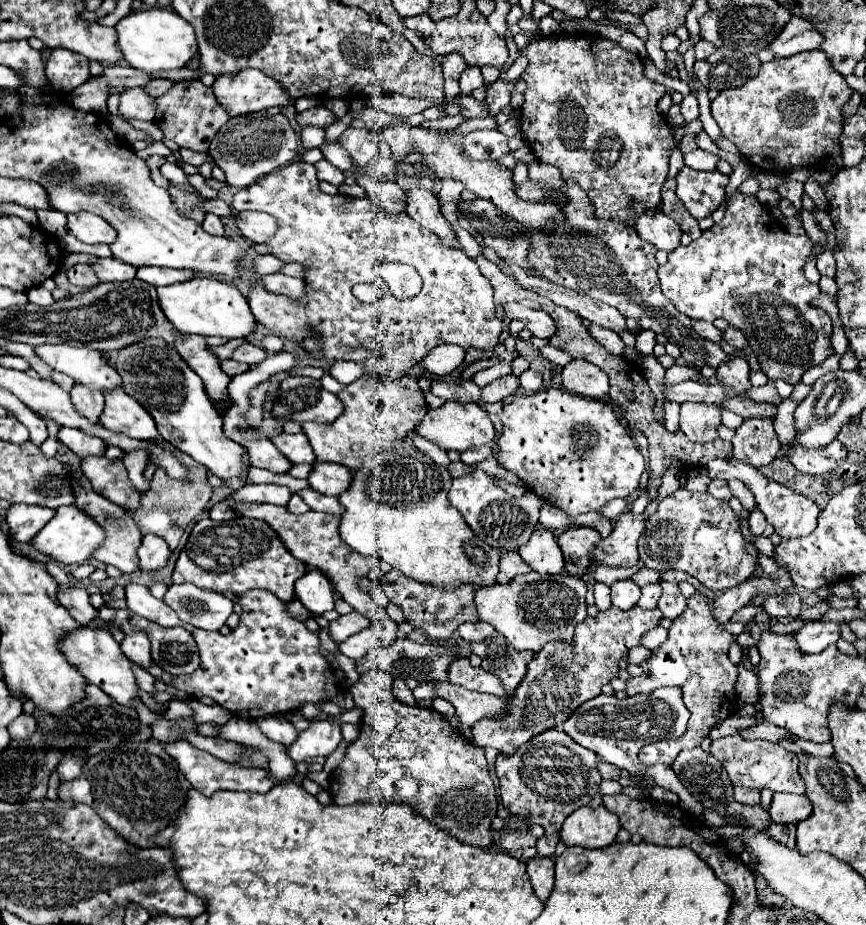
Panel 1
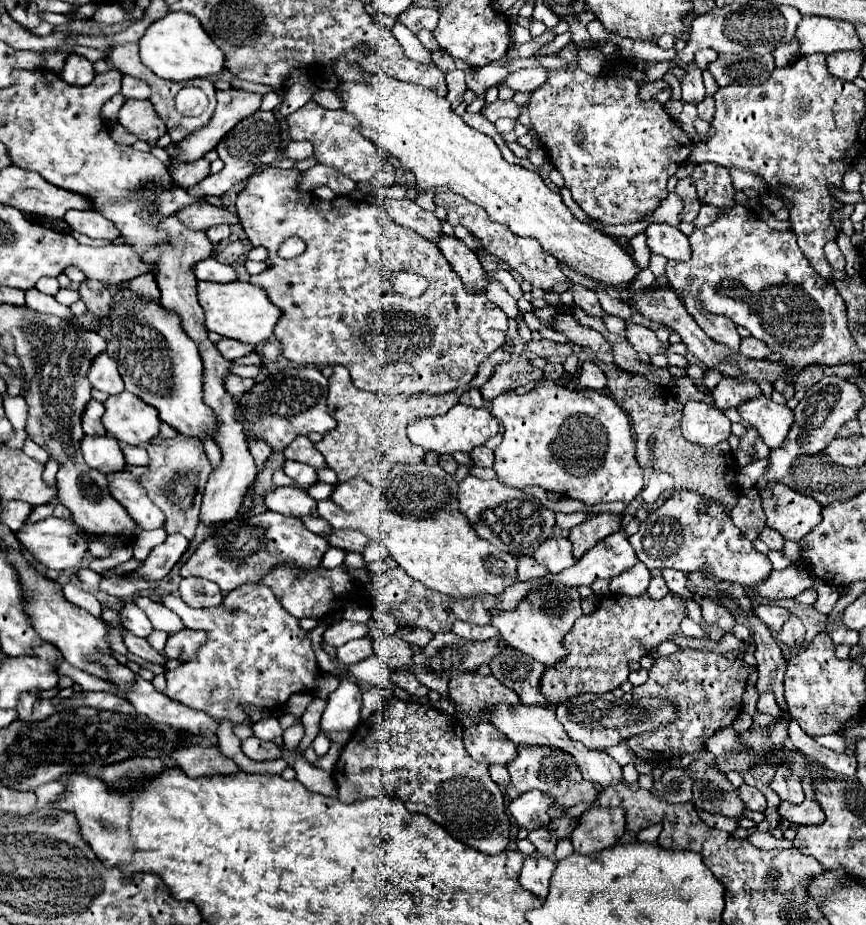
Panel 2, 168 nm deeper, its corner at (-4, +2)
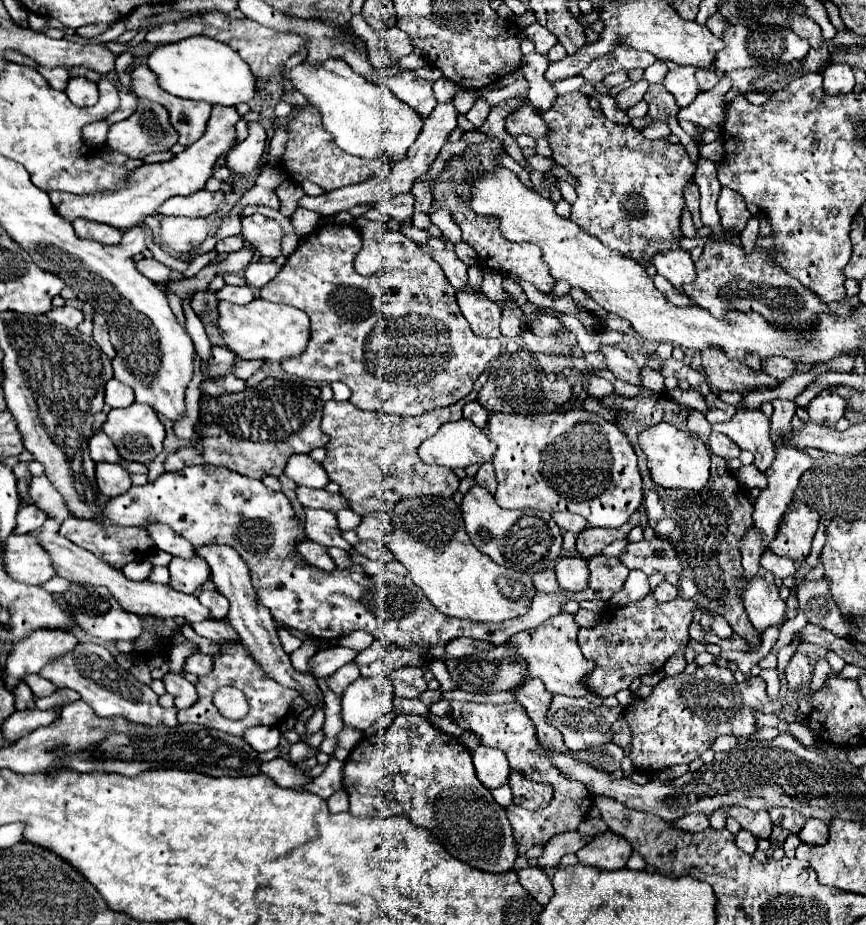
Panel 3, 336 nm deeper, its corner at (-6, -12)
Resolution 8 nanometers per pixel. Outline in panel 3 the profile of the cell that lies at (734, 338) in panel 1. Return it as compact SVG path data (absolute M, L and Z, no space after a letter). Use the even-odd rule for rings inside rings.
M777 356L775 360L767 360L767 364L763 364L761 370L765 370L769 376L773 376L773 378L777 378L777 380L787 380L789 376L795 374L795 368L797 368L797 366L793 366L793 364L795 364L795 362Z

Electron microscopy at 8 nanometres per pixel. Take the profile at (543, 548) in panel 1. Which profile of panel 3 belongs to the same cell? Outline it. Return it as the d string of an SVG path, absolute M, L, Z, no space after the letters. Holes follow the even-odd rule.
M559 558L555 564L555 574L563 590L581 592L589 586L589 568L585 558Z

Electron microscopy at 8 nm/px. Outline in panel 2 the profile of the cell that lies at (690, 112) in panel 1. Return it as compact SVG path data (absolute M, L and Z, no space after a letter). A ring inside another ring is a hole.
M693 68L683 76L681 90L683 90L683 100L691 102L691 104L699 104L705 98L705 86L703 86L699 68Z

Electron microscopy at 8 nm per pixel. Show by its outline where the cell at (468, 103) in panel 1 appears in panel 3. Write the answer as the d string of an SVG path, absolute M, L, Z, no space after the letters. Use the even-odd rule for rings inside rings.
M531 104L529 106L523 106L517 114L509 116L505 126L507 126L507 132L511 136L527 134L527 136L539 140L539 138L545 138L549 134L547 122L541 118L541 114Z

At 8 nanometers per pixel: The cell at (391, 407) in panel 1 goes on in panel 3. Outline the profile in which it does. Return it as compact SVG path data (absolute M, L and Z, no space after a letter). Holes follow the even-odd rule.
M481 374L473 392L467 398L447 408L435 408L419 416L407 416L407 422L399 418L395 420L397 424L389 424L391 418L387 414L359 410L351 402L337 400L325 402L321 430L329 436L329 442L325 446L327 456L323 460L323 468L329 480L343 486L341 494L351 502L351 508L361 516L377 510L391 512L393 506L405 498L417 496L451 498L457 492L459 478L453 474L453 470L445 466L425 466L417 456L417 448L425 438L433 436L433 432L437 432L445 422L461 420L463 406L471 400L477 400L477 392L485 382L487 374Z

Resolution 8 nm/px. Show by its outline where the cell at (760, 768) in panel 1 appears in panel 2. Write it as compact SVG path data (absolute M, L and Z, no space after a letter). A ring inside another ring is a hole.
M785 762L777 768L773 780L769 786L779 794L781 800L789 800L793 804L799 804L805 800L805 792L801 788L801 780L791 774L791 762Z

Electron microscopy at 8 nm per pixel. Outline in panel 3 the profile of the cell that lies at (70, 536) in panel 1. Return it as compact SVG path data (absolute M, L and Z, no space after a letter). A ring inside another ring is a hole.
M11 534L3 542L3 564L7 574L23 584L43 584L55 576L45 548L29 534Z

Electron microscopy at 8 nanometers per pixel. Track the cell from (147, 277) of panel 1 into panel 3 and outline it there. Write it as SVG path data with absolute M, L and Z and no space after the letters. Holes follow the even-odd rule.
M223 286L217 292L217 296L219 296L219 300L229 300L229 302L241 304L241 306L249 304L255 298L253 290L249 286L243 286L243 288L239 288L239 286Z

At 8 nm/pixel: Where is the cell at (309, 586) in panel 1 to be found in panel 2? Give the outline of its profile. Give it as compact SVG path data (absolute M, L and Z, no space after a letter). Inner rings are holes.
M329 548L329 550L325 552L323 560L321 560L321 568L333 570L333 568L341 566L343 560L345 560L345 552L343 552L343 550L333 550L333 548Z

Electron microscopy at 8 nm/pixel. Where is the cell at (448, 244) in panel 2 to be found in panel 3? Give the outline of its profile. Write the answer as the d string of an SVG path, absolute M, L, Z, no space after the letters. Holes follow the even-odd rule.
M467 288L467 292L457 292L457 304L469 322L471 330L483 338L499 338L501 308L485 298L481 292Z

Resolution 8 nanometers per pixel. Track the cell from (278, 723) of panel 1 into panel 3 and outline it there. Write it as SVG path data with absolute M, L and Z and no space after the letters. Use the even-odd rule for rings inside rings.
M255 726L255 728L245 730L245 734L243 734L243 740L247 740L247 744L251 744L257 752L267 752L267 750L277 748L279 738L281 738L281 732L275 726L271 726L271 728Z

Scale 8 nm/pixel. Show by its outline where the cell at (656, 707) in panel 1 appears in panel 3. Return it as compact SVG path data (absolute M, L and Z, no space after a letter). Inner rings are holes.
M553 696L551 706L547 710L551 726L555 726L565 740L565 746L571 752L579 752L583 748L605 744L611 740L611 724L619 718L619 706L617 708L605 708L603 704L593 704L583 698L569 698L569 696Z

